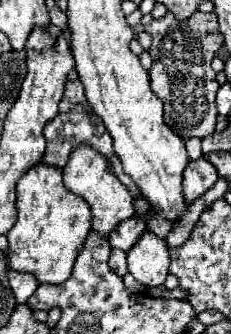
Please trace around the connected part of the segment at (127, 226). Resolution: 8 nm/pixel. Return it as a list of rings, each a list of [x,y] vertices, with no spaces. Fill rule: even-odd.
[[[129,217],[125,221],[121,221],[111,233],[109,233],[109,243],[115,249],[121,251],[129,251],[133,247],[133,243],[139,239],[139,235],[145,231],[145,221],[139,217]]]

